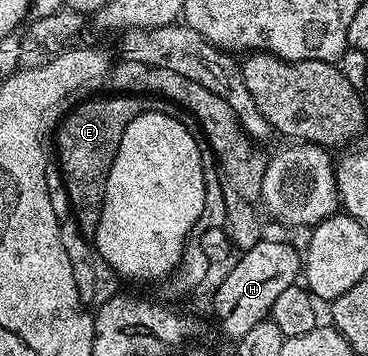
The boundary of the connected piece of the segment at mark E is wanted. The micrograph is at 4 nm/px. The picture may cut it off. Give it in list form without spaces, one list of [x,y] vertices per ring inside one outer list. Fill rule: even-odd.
[[[134,93],[112,95],[81,103],[60,124],[57,130],[58,171],[65,189],[69,186],[69,176],[73,176],[73,172],[93,172],[93,176],[89,176],[89,184],[77,184],[77,188],[89,188],[89,196],[105,196],[106,178],[109,177],[123,131],[140,113],[147,110],[145,104],[135,106],[138,97]]]

